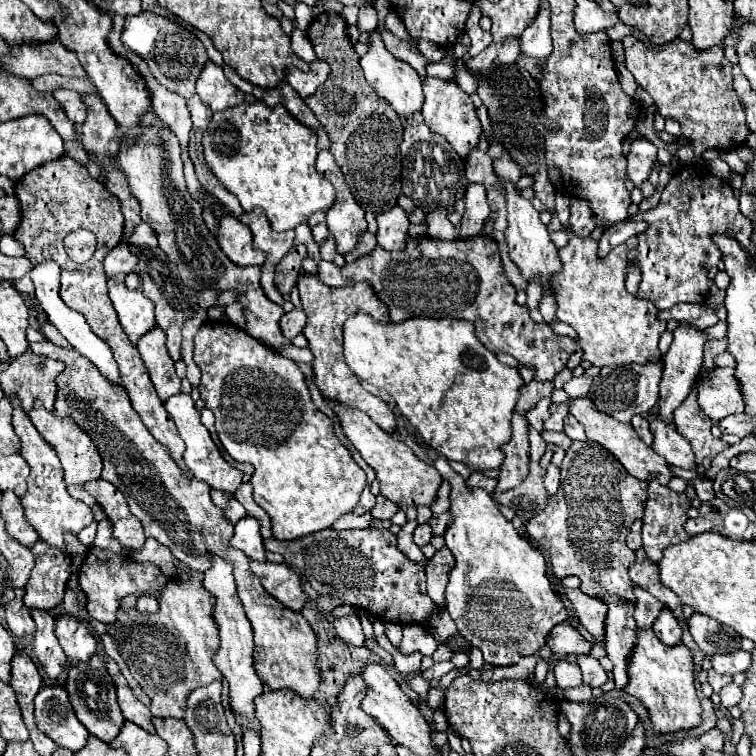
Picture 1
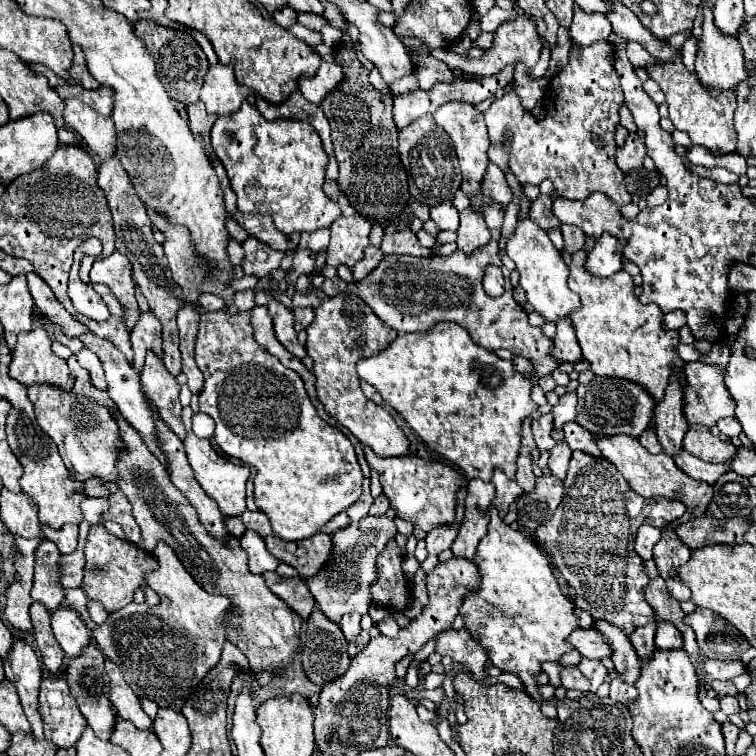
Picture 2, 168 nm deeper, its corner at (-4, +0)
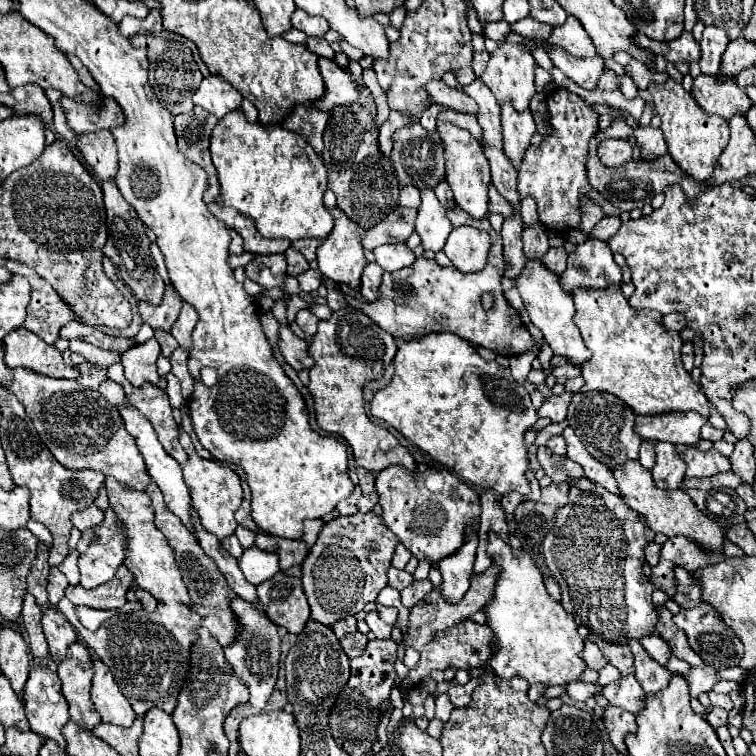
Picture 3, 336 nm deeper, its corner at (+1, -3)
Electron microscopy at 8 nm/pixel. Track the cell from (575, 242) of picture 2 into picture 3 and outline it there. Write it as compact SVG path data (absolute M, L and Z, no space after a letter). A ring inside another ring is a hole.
M563 247L557 249L549 249L547 255L543 255L541 263L545 263L545 267L549 267L549 271L561 275L565 271L565 263L567 263L567 251Z

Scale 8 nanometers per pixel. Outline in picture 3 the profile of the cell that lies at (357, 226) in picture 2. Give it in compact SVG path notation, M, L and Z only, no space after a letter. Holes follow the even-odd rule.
M331 207L329 213L333 215L335 227L317 249L319 271L335 283L359 287L363 267L367 265L361 247L361 237L365 231L357 223L351 223L351 219L347 219L339 207Z

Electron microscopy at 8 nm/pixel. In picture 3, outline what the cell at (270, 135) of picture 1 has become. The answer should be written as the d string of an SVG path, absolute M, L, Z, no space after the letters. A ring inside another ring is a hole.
M231 111L225 115L211 133L211 159L217 169L221 191L217 197L219 205L233 207L239 213L253 217L257 231L269 239L327 239L333 229L333 217L323 205L323 195L327 189L327 169L323 157L313 151L313 147L293 131L283 129L281 125L259 125L249 123L243 117L243 111Z

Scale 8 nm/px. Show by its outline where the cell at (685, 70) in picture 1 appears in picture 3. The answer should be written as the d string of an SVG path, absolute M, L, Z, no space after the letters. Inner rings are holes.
M669 79L667 83L649 83L647 91L653 95L657 115L661 117L661 131L669 147L671 159L695 181L707 181L715 169L715 163L729 143L729 123L719 115L707 115L695 103L693 95L687 93L679 83Z

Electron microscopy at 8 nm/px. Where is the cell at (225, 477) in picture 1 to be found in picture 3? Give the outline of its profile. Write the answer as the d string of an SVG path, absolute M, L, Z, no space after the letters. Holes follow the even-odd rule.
M181 431L179 435L179 441L183 445L183 449L187 451L189 455L189 461L187 465L183 465L183 477L185 477L185 483L189 485L191 489L191 497L193 497L193 507L201 519L201 525L213 533L219 541L223 541L225 537L231 537L237 529L237 523L235 523L235 511L239 509L241 505L241 499L243 499L243 489L241 489L241 483L239 483L239 477L237 473L227 467L227 465L221 465L217 461L209 461L209 459L201 459L197 453L195 453L195 447L189 439L189 435L185 431Z

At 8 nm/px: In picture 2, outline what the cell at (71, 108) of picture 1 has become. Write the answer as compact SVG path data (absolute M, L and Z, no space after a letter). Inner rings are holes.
M68 98L64 104L66 126L78 132L92 152L96 152L102 160L108 160L116 152L116 132L112 120L96 116L96 112L78 98Z

